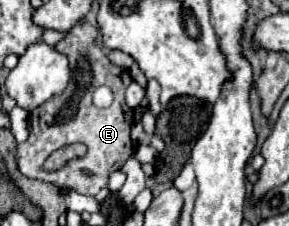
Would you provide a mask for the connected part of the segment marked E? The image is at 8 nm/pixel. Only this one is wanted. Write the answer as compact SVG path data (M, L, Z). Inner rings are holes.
M80 21L66 33L62 41L56 43L56 51L70 57L70 83L60 95L50 97L46 103L30 111L30 125L32 125L30 137L26 143L18 143L16 147L18 171L24 177L52 183L62 191L78 191L82 195L92 195L92 197L108 185L110 173L122 169L126 159L132 157L134 153L134 145L130 139L134 113L124 101L126 85L132 79L128 71L108 61L104 51L96 45L94 37L98 37L98 29L86 21ZM100 85L108 85L114 91L114 103L106 109L98 109L92 103L92 93ZM74 143L84 143L88 147L86 157L74 159L64 169L54 173L42 171L42 165L52 151ZM84 173L92 173L92 175L84 175Z

